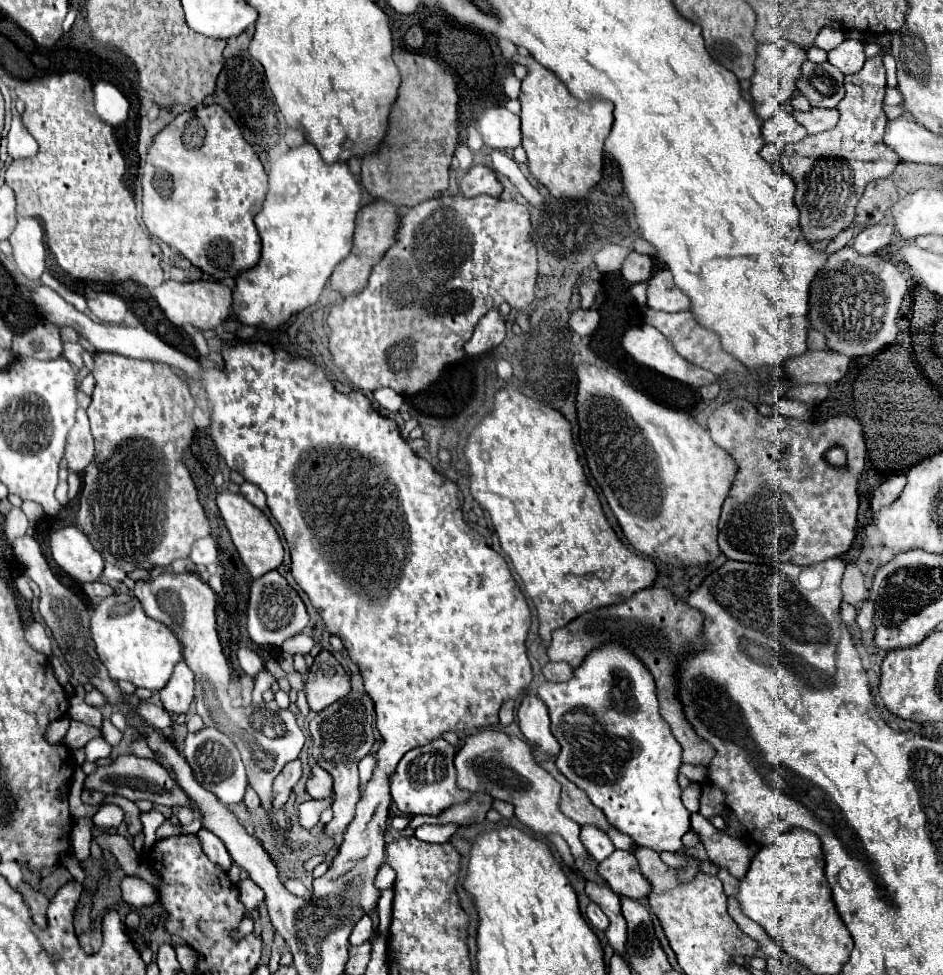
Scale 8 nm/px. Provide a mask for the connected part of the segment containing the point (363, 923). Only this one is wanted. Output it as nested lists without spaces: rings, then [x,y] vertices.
[[[364,915],[364,917],[356,923],[356,927],[354,927],[352,935],[350,935],[350,945],[352,945],[352,947],[362,945],[362,943],[364,943],[364,941],[368,941],[372,935],[374,935],[372,919],[370,919],[368,915]]]

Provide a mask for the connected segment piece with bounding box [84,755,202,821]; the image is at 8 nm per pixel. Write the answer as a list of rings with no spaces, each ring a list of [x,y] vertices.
[[[120,755],[116,761],[112,761],[112,765],[108,767],[98,767],[94,775],[86,777],[84,787],[88,789],[96,789],[96,791],[104,791],[104,793],[116,793],[122,795],[130,801],[138,801],[138,799],[148,799],[154,805],[166,805],[166,807],[188,807],[196,813],[196,819],[202,821],[200,811],[196,809],[196,805],[190,801],[190,797],[186,795],[186,791],[172,779],[172,775],[156,761],[152,759],[138,759],[134,755]]]

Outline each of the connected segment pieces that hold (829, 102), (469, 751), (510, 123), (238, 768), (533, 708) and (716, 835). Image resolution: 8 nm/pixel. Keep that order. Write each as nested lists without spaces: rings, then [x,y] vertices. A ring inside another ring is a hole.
[[[806,61],[802,65],[802,77],[798,79],[798,91],[808,97],[812,107],[836,107],[844,99],[844,75],[826,63]]]
[[[480,731],[476,735],[466,737],[464,747],[456,753],[454,765],[456,765],[458,787],[472,793],[474,791],[488,793],[494,799],[514,803],[516,817],[528,829],[540,835],[558,833],[570,847],[584,847],[578,839],[580,825],[568,819],[558,807],[560,783],[536,763],[532,749],[526,741],[510,737],[500,731]]]
[[[506,107],[484,109],[478,117],[478,131],[492,149],[514,149],[520,145],[520,117]]]
[[[204,727],[196,733],[188,733],[188,737],[184,741],[182,755],[186,757],[188,765],[192,767],[196,781],[204,789],[214,793],[224,805],[234,805],[234,803],[240,803],[244,799],[244,791],[248,787],[246,771],[244,771],[244,765],[240,761],[238,749],[228,735],[224,735],[222,731],[218,731],[214,727]]]
[[[526,697],[522,699],[518,707],[518,725],[524,737],[540,751],[550,757],[556,757],[560,753],[560,745],[550,733],[550,719],[548,709],[538,697]]]
[[[700,813],[692,815],[690,825],[692,825],[692,831],[698,833],[702,845],[706,847],[708,859],[714,865],[726,867],[738,879],[742,879],[746,875],[752,857],[760,849],[756,843],[752,843],[748,839],[734,839],[734,837],[718,831]]]

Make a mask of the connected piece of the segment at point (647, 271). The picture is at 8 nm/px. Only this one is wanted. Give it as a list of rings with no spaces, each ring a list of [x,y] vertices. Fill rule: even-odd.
[[[630,251],[630,255],[624,259],[620,273],[628,283],[642,283],[648,281],[652,275],[652,259],[648,255],[642,255],[638,251]]]

